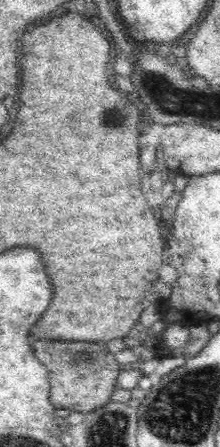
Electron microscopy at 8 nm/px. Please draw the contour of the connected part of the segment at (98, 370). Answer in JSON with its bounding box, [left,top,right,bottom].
[35,340,121,412]

